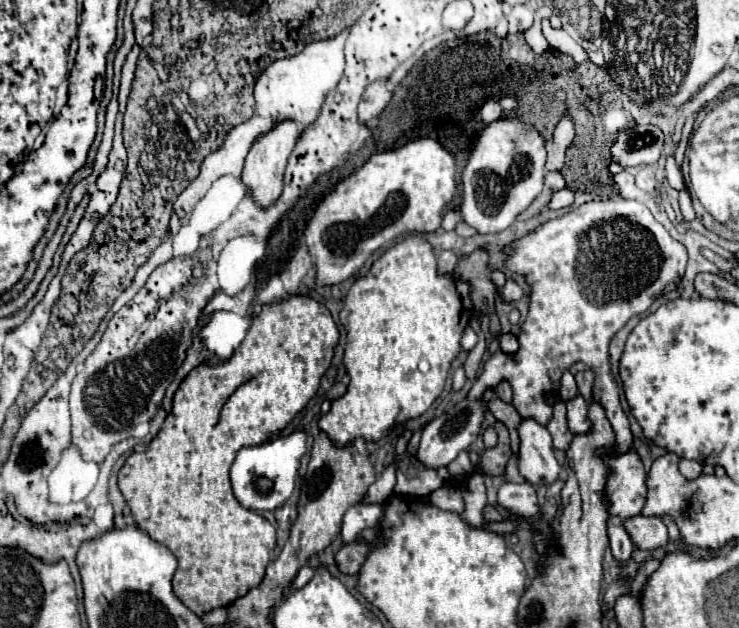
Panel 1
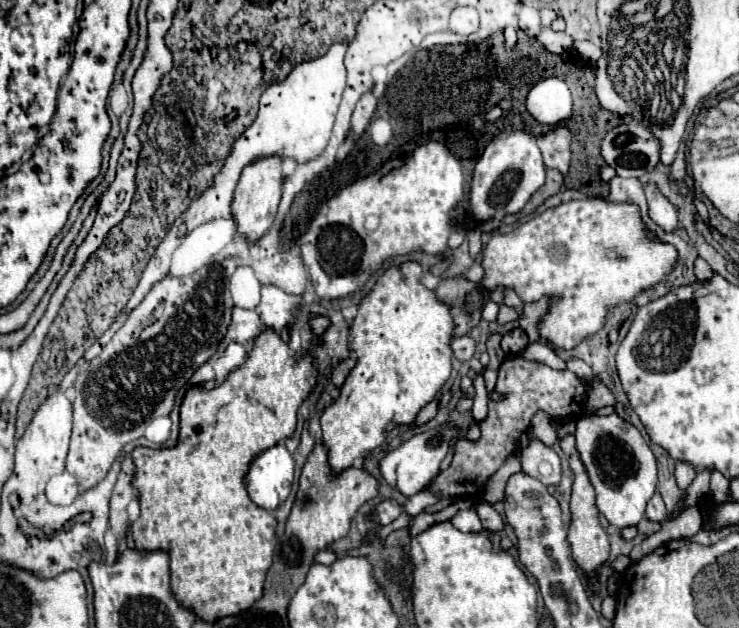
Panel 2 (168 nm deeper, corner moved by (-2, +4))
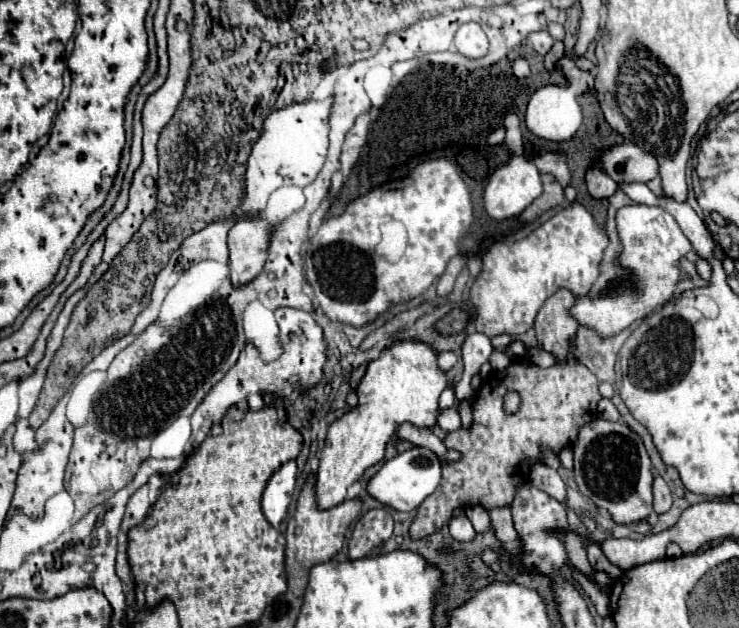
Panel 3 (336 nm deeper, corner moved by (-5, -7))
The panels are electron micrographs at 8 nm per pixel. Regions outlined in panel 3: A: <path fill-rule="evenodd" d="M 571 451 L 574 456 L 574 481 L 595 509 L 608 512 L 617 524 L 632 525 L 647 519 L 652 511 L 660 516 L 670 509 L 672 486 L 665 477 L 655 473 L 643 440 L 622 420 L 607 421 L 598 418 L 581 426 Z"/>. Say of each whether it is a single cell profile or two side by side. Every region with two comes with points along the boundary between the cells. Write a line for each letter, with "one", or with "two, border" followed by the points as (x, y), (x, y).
A: two, border (655, 473), (651, 484), (651, 503), (654, 510)

